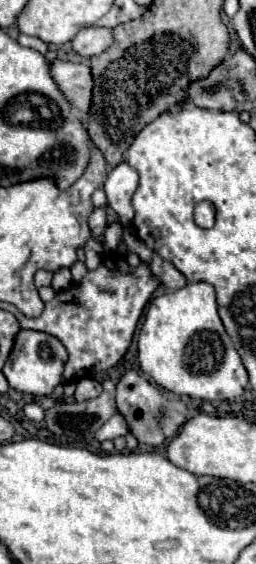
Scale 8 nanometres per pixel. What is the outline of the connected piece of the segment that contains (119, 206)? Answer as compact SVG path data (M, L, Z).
M120 162L106 178L104 192L108 206L120 216L120 222L124 226L130 226L134 220L134 208L132 208L132 194L138 188L138 172L128 164Z

